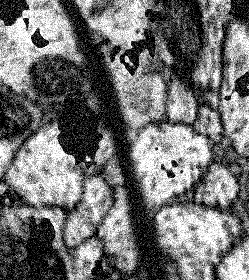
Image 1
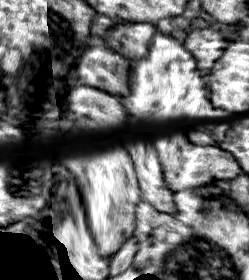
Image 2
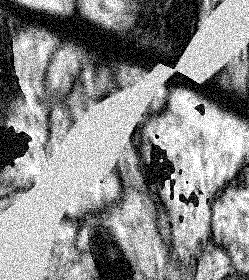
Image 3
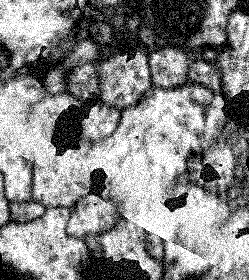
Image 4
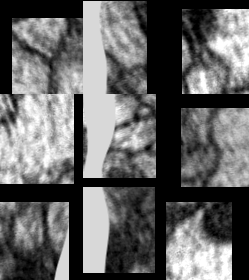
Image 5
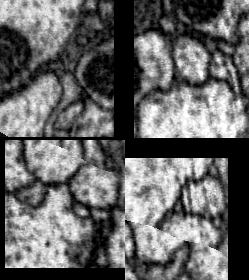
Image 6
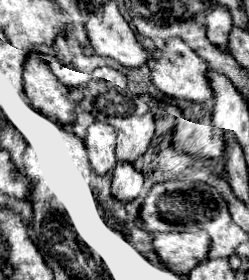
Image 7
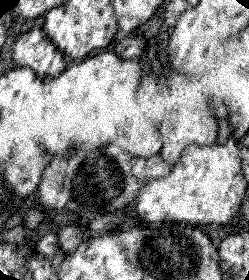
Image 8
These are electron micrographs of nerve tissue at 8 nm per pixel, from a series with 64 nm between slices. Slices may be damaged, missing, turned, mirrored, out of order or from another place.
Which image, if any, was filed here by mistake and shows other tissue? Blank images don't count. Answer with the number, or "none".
7

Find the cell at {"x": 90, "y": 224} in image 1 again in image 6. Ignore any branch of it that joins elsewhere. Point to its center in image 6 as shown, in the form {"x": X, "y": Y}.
{"x": 93, "y": 188}

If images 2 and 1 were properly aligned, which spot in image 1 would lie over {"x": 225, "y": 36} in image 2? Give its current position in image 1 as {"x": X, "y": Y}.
{"x": 234, "y": 202}

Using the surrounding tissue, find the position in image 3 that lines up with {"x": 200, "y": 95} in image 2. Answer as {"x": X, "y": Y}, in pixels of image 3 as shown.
{"x": 218, "y": 182}

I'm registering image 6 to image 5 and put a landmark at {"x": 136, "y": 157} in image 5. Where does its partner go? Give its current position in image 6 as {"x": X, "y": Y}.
{"x": 92, "y": 99}

